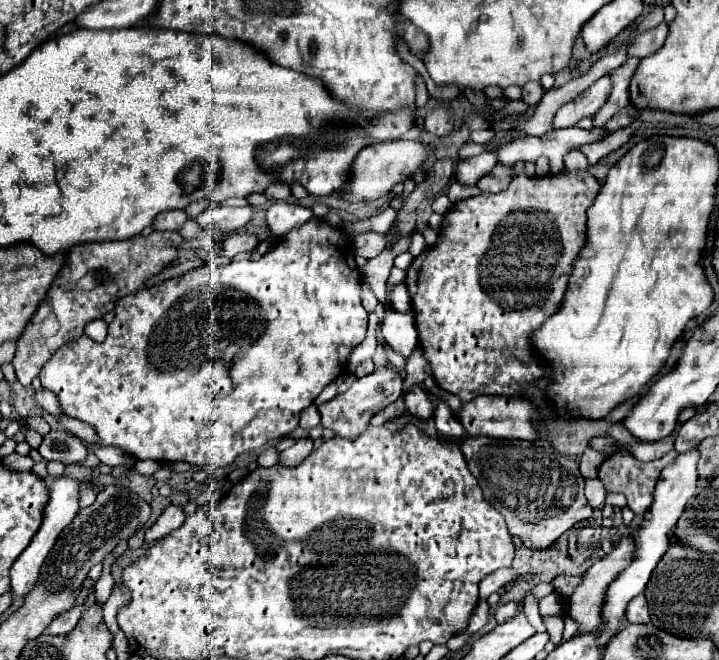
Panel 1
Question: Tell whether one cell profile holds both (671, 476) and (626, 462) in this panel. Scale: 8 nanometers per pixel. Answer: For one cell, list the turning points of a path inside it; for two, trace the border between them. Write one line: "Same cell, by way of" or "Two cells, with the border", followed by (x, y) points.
Two cells, with the border (642, 518), (647, 514), (654, 502), (655, 488), (662, 469), (666, 465), (673, 463), (679, 454)

